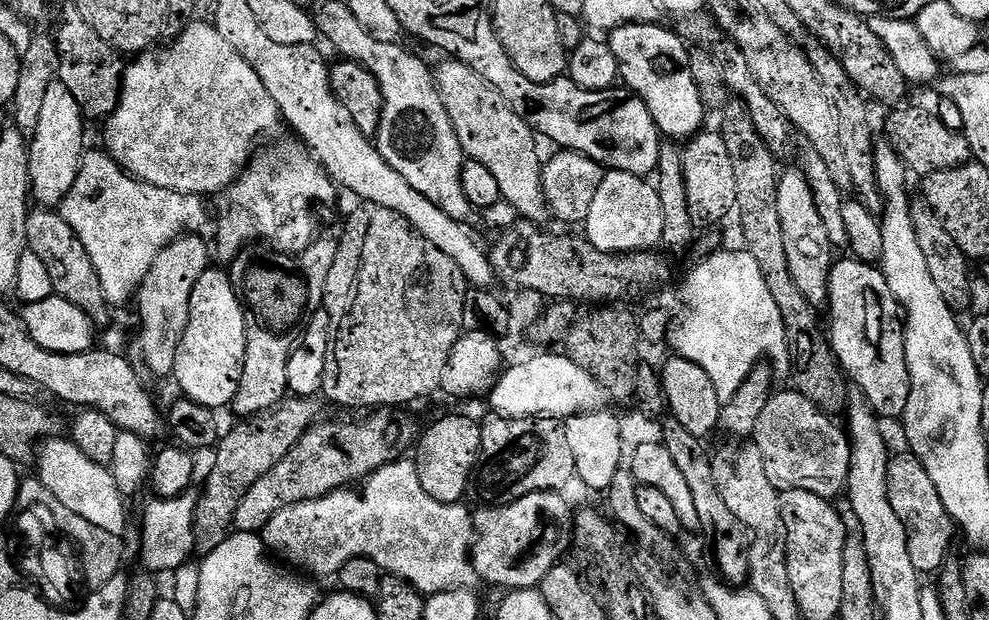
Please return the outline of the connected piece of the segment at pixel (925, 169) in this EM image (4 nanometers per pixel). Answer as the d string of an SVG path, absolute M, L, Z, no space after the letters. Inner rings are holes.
M896 106L889 111L892 113L884 124L884 132L888 135L886 143L899 154L909 173L916 175L917 172L917 177L923 178L938 170L960 168L973 159L972 147L963 132L950 130L935 111L908 107Z

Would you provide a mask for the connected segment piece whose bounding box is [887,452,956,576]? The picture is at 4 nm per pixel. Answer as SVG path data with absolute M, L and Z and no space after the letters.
M905 452L891 457L887 478L890 503L906 530L910 562L920 574L927 576L930 572L939 573L947 563L946 556L952 538L956 535L956 527L948 511L942 506L942 500L930 479L930 474L915 455Z

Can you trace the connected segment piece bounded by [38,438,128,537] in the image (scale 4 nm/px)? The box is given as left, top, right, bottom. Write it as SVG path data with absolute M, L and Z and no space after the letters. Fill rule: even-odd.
M53 438L41 443L38 449L40 472L38 478L62 506L74 510L78 518L86 518L86 522L94 522L94 526L102 526L102 530L115 536L123 537L128 528L128 512L124 509L126 498L118 490L111 471L98 462L90 462L82 450L68 438Z

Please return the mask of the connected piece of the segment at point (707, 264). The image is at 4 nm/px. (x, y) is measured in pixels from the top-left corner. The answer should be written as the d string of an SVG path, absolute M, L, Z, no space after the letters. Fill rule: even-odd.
M738 248L738 250L726 250L724 252L718 252L712 255L710 258L706 259L704 262L700 263L688 276L682 286L682 292L680 294L682 298L682 306L684 308L680 320L673 323L672 327L668 329L668 346L673 349L672 352L677 357L682 357L688 359L700 367L706 370L706 373L710 375L710 379L716 387L716 393L718 394L719 402L721 405L728 404L734 394L742 386L744 380L751 374L753 368L761 363L761 360L766 357L769 360L774 372L777 375L782 376L782 374L789 375L791 373L791 360L789 358L788 347L786 346L785 340L785 327L782 325L782 318L779 313L778 306L775 305L774 298L771 297L770 290L767 289L766 280L762 275L762 270L759 269L758 262L755 261L754 256L747 252L747 249Z

